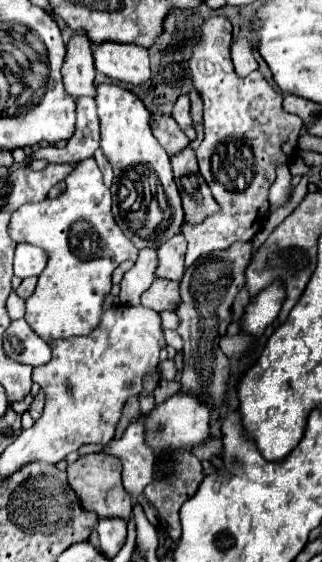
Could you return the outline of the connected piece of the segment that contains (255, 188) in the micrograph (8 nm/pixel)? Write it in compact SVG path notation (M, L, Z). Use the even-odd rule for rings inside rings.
M211 16L201 24L201 36L189 58L191 82L203 100L205 124L205 138L195 154L199 170L221 210L199 226L183 226L183 236L189 242L185 266L191 266L203 254L229 248L235 240L251 240L259 232L269 214L267 190L275 180L275 168L287 164L297 154L299 130L303 126L299 116L283 110L283 94L273 90L259 70L247 78L235 74L225 38L231 38L229 18Z

